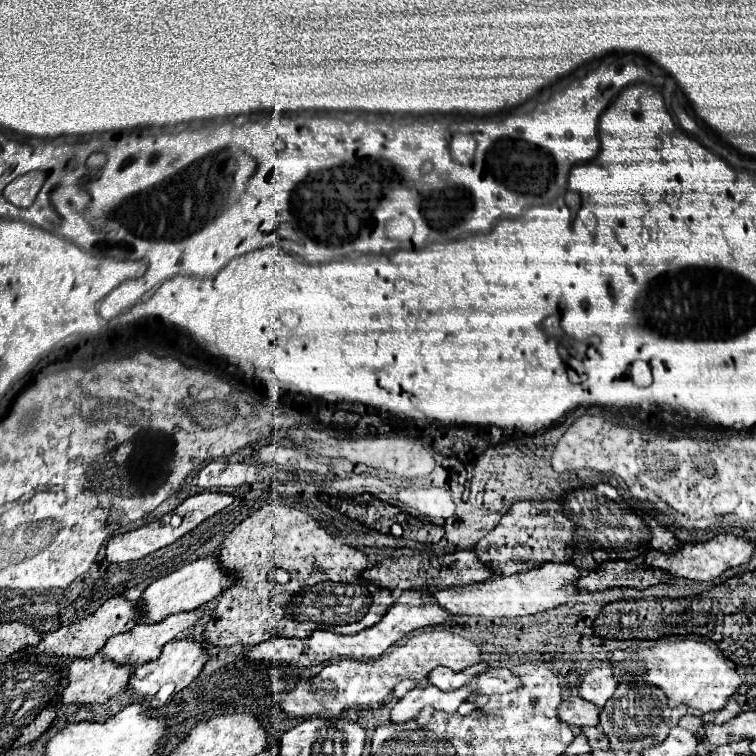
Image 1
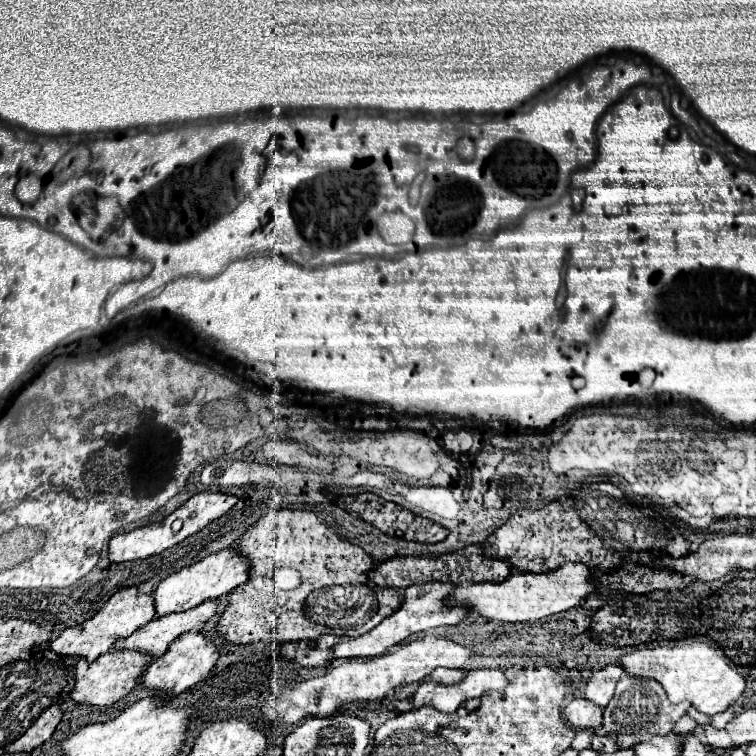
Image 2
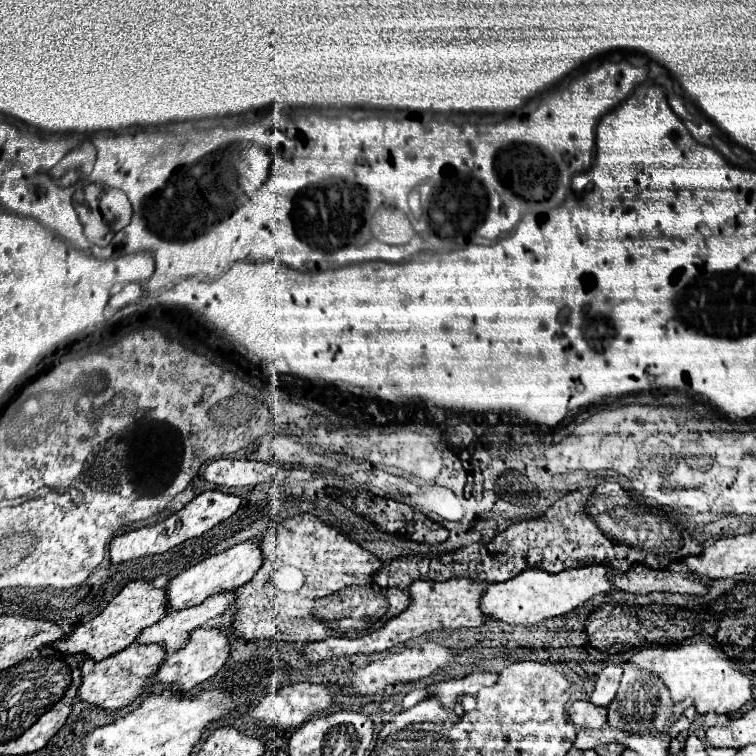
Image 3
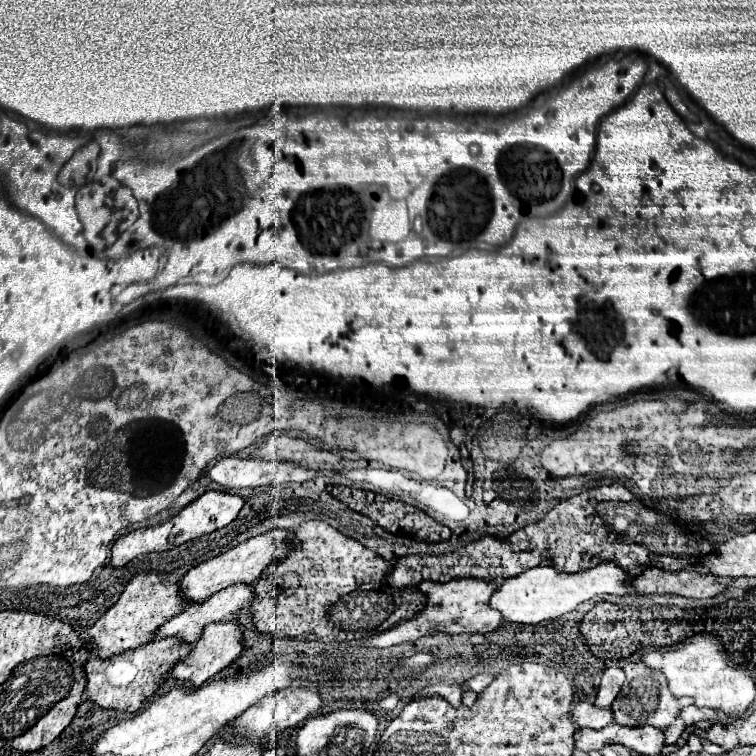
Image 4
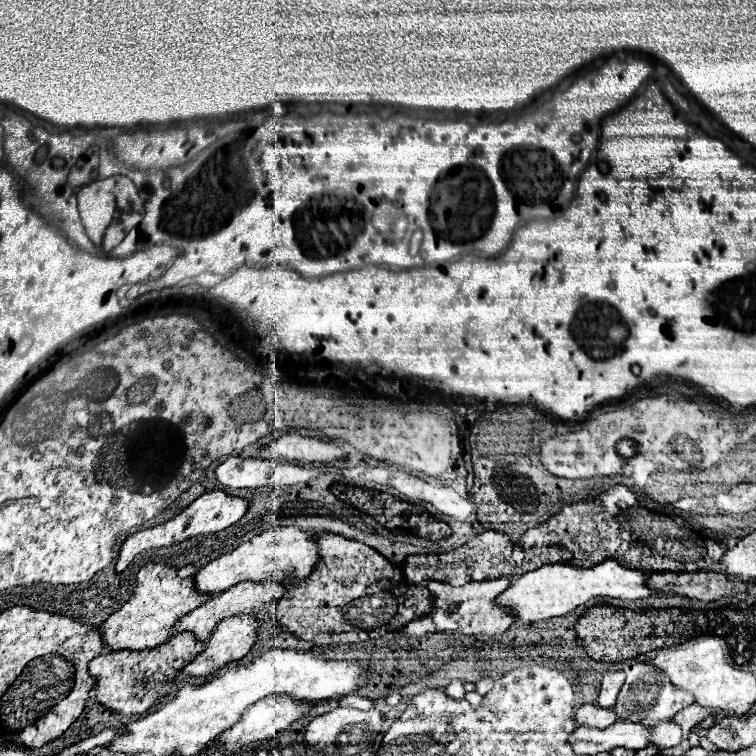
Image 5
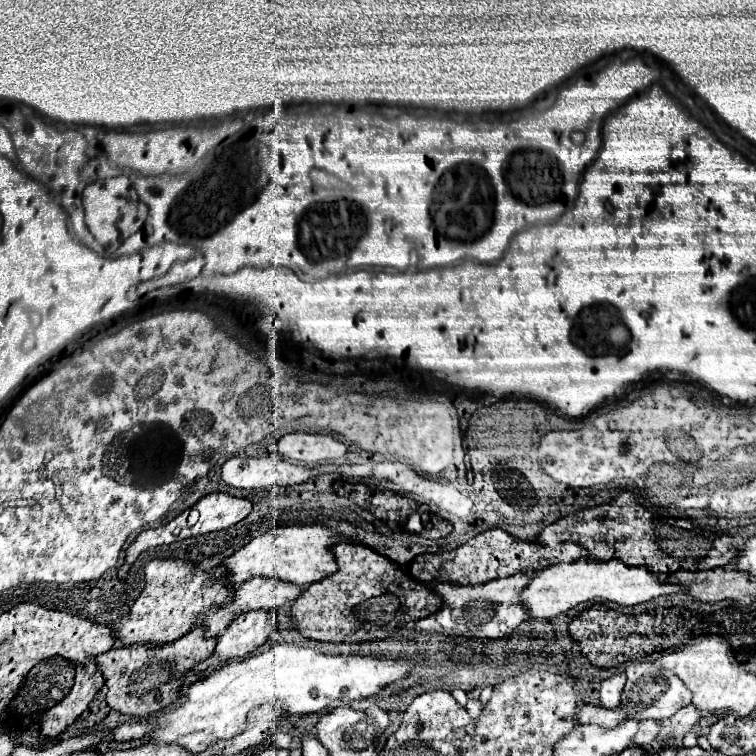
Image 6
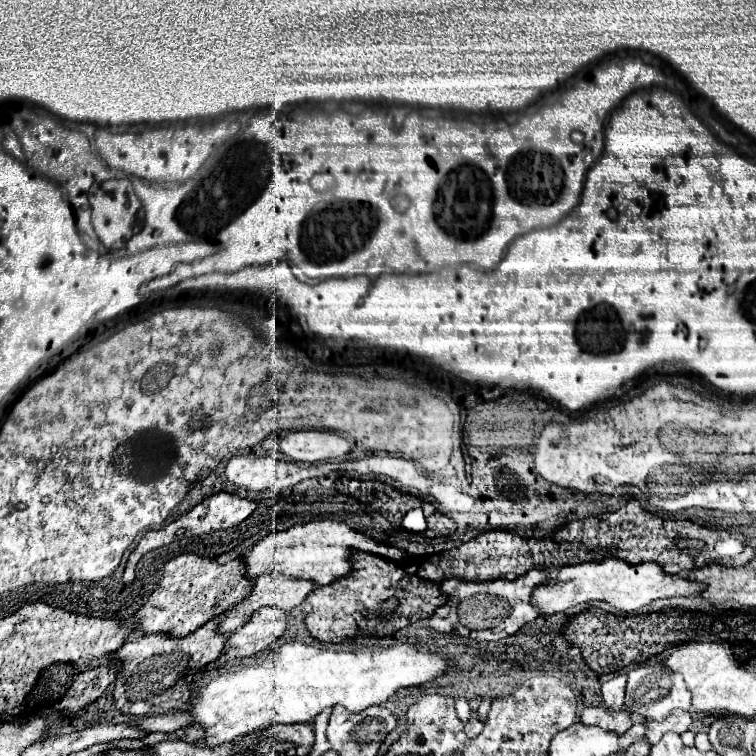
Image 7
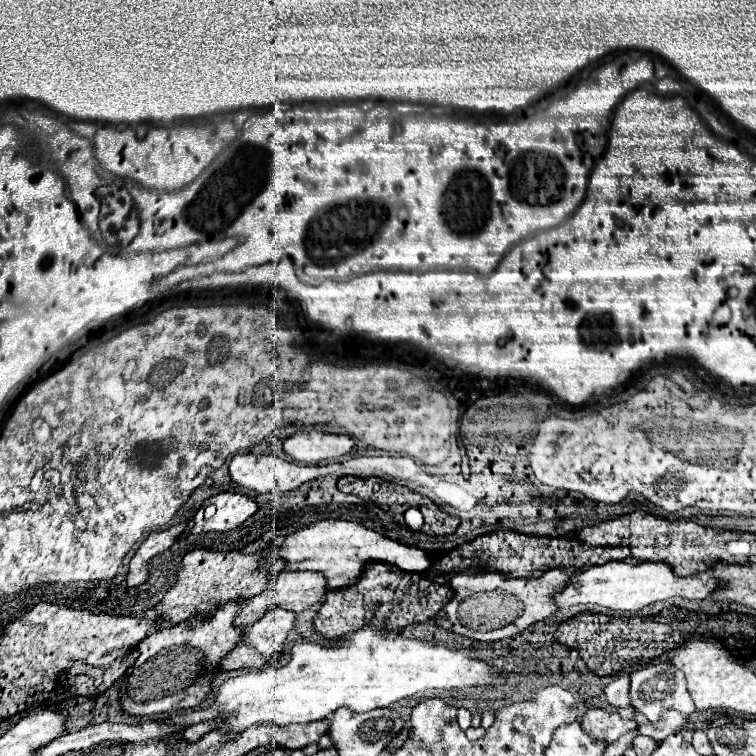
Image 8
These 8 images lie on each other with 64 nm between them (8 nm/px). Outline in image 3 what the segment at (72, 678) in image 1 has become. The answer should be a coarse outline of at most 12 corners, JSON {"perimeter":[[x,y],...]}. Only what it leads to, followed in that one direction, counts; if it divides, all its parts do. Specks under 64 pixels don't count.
{"perimeter":[[156,644],[80,666],[82,702],[112,710],[144,692],[164,660]]}

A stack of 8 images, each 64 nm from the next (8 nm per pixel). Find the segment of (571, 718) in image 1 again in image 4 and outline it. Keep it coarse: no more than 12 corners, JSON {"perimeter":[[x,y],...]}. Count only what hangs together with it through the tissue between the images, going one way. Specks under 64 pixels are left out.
{"perimeter":[[578,702],[572,712],[576,726],[600,730],[612,722],[610,708]]}

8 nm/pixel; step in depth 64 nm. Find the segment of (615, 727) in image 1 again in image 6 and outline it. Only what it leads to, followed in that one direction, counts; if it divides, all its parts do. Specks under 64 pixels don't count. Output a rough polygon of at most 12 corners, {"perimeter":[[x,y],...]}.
{"perimeter":[[626,662],[622,710],[666,720],[692,692],[656,662]]}

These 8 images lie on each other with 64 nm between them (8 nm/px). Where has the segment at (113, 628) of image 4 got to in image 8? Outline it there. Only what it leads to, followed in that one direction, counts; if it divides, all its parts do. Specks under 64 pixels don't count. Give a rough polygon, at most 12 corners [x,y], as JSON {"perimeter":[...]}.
{"perimeter":[[188,552],[152,608],[168,626],[210,620],[284,570],[260,554]]}

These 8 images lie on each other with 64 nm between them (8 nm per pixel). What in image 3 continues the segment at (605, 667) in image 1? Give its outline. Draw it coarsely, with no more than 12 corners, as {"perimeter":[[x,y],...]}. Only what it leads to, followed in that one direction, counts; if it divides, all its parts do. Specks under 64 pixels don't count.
{"perimeter":[[606,666],[594,684],[590,702],[608,706],[618,690],[622,668]]}

